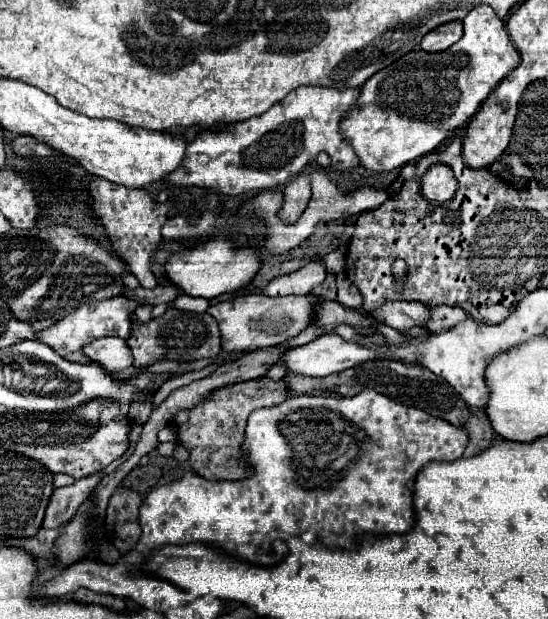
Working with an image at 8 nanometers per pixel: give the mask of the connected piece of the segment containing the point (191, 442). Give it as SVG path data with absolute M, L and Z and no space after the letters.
M267 378L239 382L233 386L219 388L209 398L205 398L197 408L179 412L171 424L177 426L179 444L183 444L189 452L191 468L205 476L207 480L223 480L223 478L245 478L245 466L241 456L241 442L245 438L243 428L253 410L281 404L287 398L285 382L273 382Z

